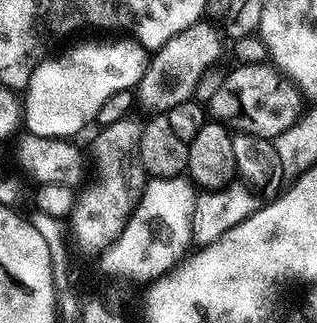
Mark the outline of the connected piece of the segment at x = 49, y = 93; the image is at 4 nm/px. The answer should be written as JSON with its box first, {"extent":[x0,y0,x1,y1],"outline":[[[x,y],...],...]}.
{"extent":[22,38,146,138],"outline":[[[124,38],[116,39],[120,40],[114,41],[113,44],[76,44],[73,48],[65,47],[63,49],[65,52],[62,53],[61,56],[53,55],[51,58],[43,60],[43,62],[38,65],[38,67],[34,70],[34,74],[30,78],[26,91],[22,96],[22,124],[23,127],[31,133],[31,135],[55,136],[57,138],[76,138],[76,135],[78,135],[88,123],[91,125],[93,121],[95,121],[98,110],[102,106],[102,102],[106,102],[106,98],[110,98],[110,94],[118,94],[118,90],[126,90],[127,88],[135,89],[137,85],[139,85],[140,79],[142,78],[142,74],[144,73],[144,69],[146,67],[145,55],[133,41],[129,40],[129,42],[126,42],[124,41]]]}

